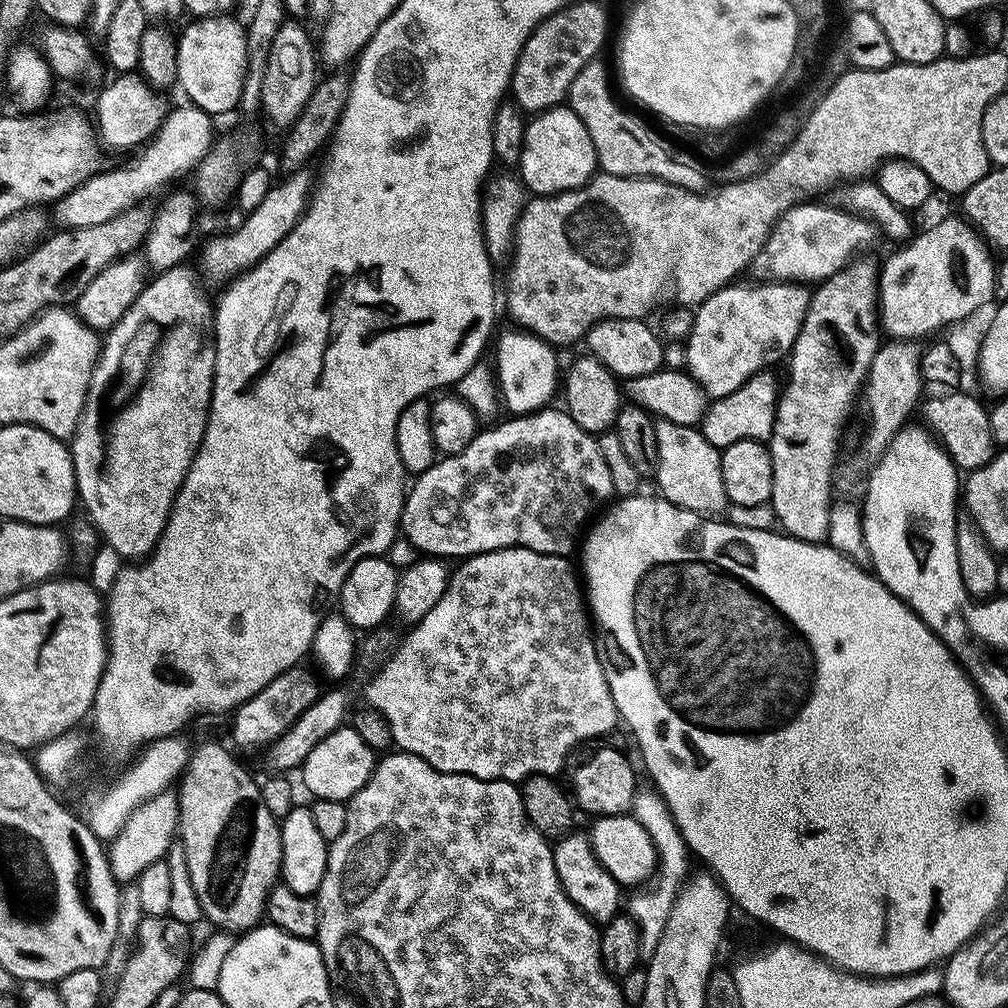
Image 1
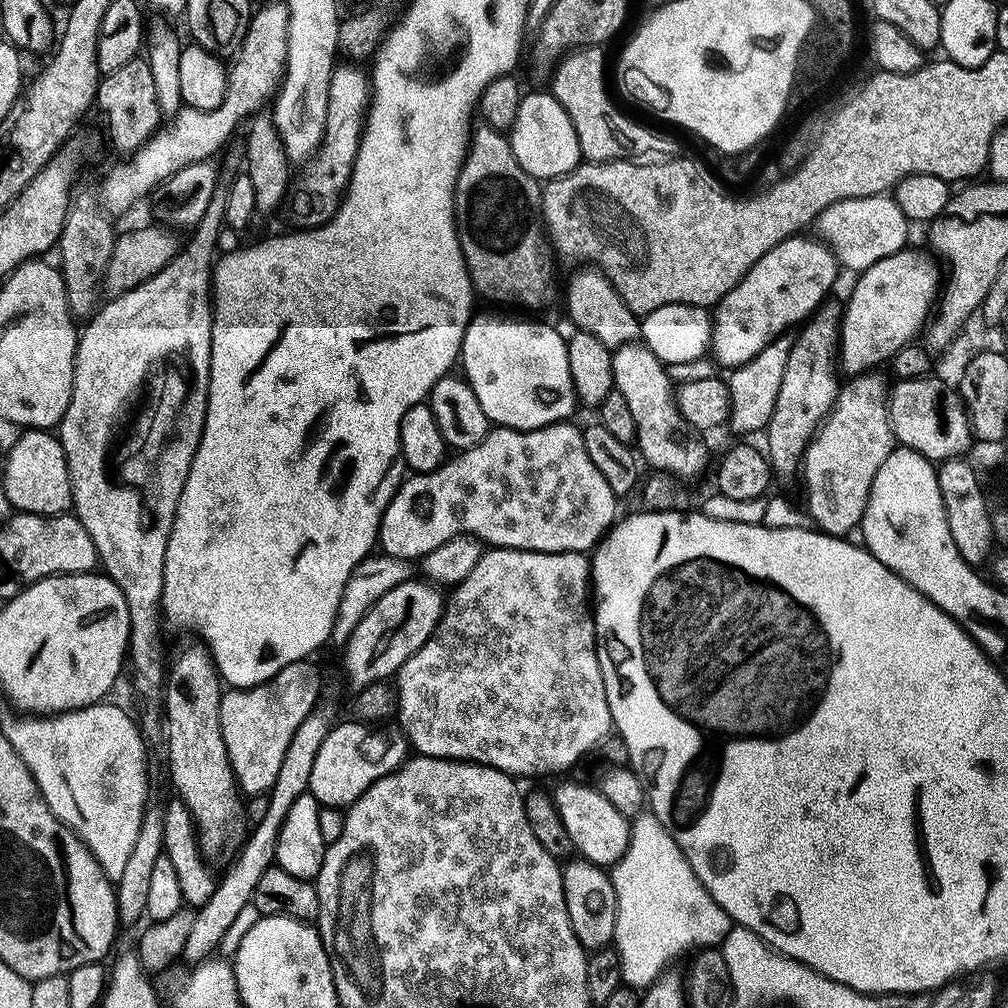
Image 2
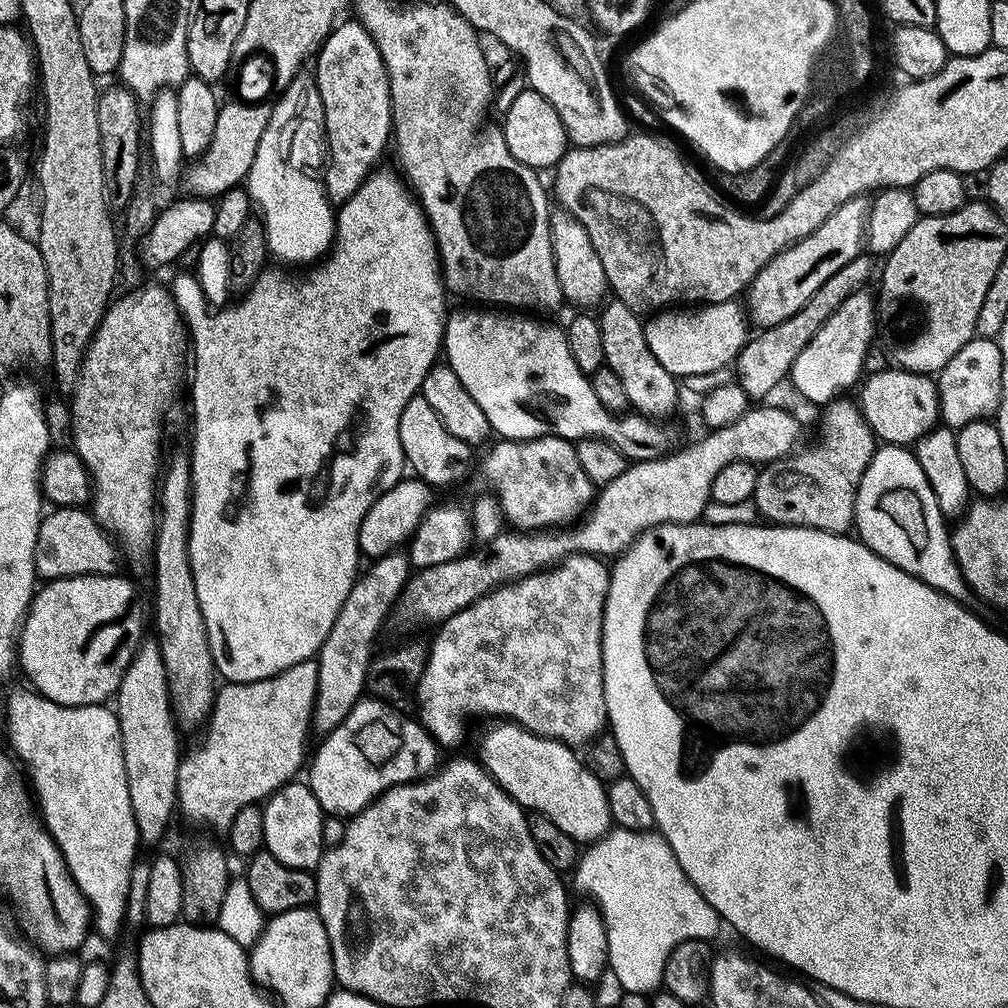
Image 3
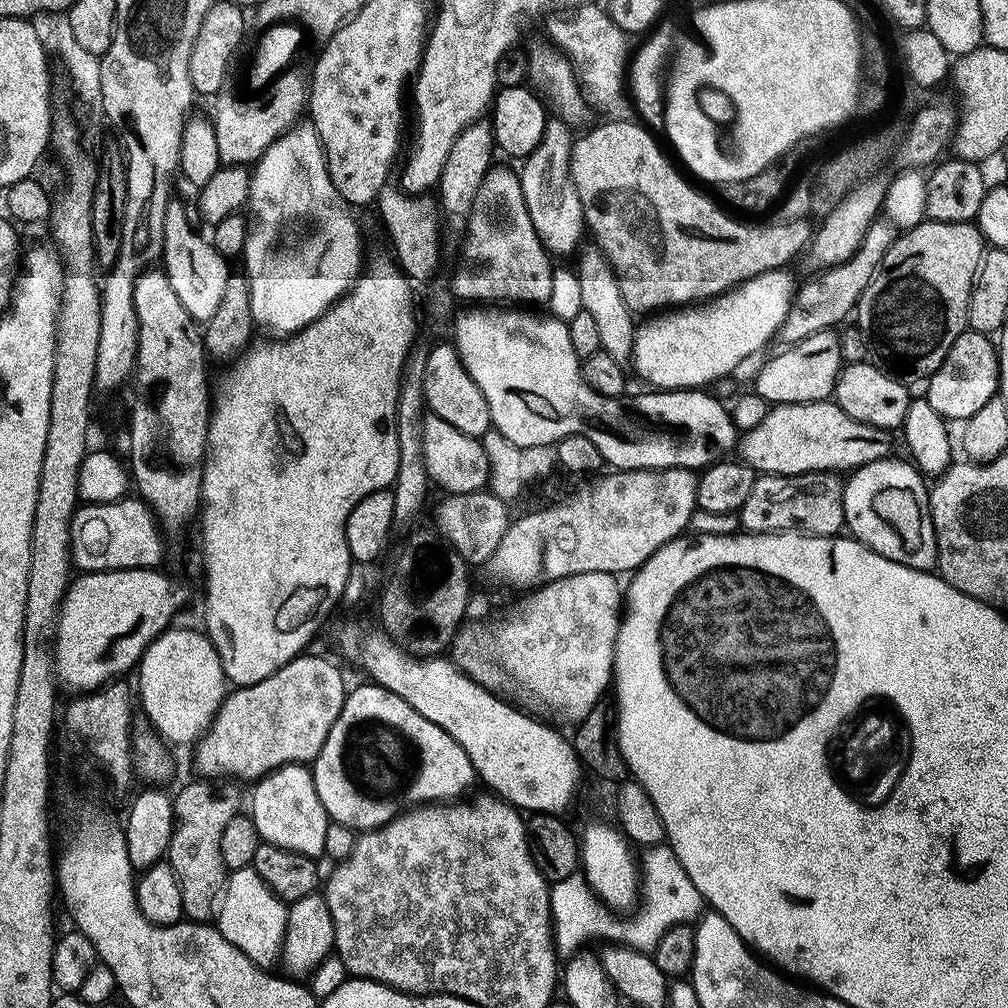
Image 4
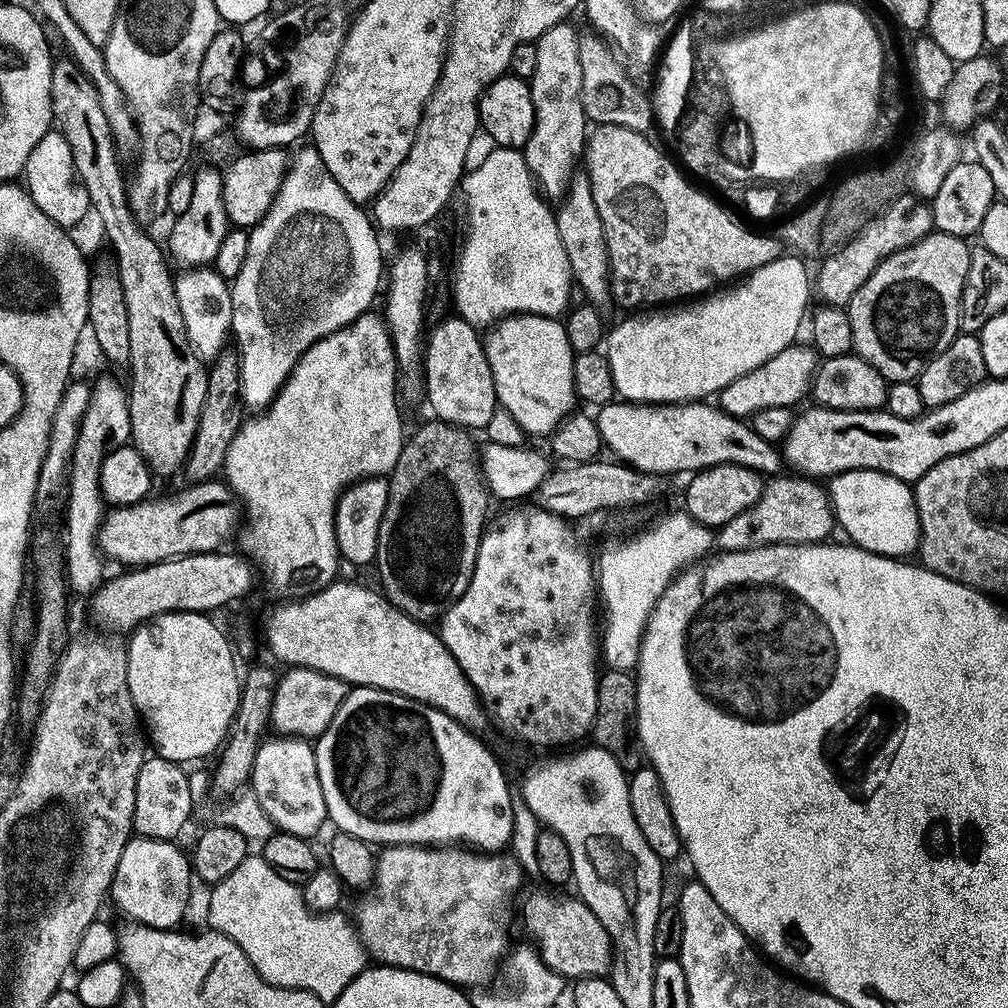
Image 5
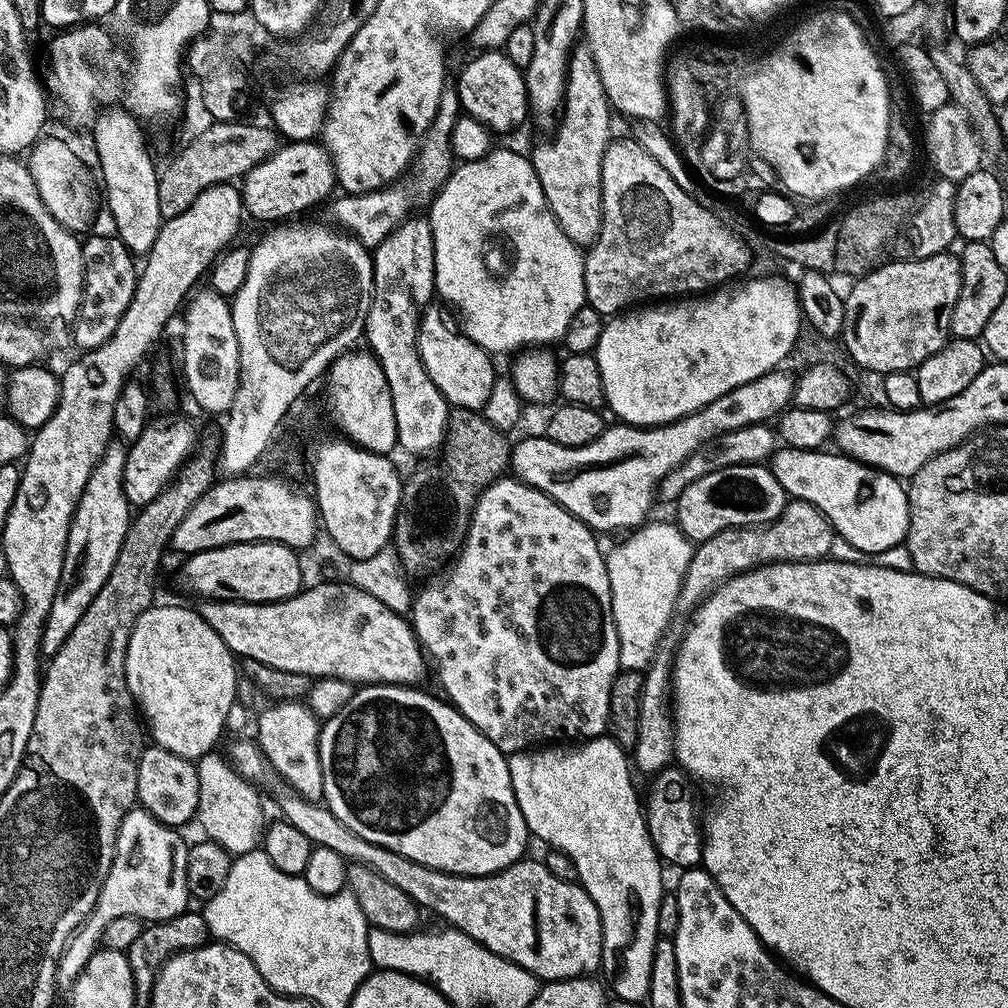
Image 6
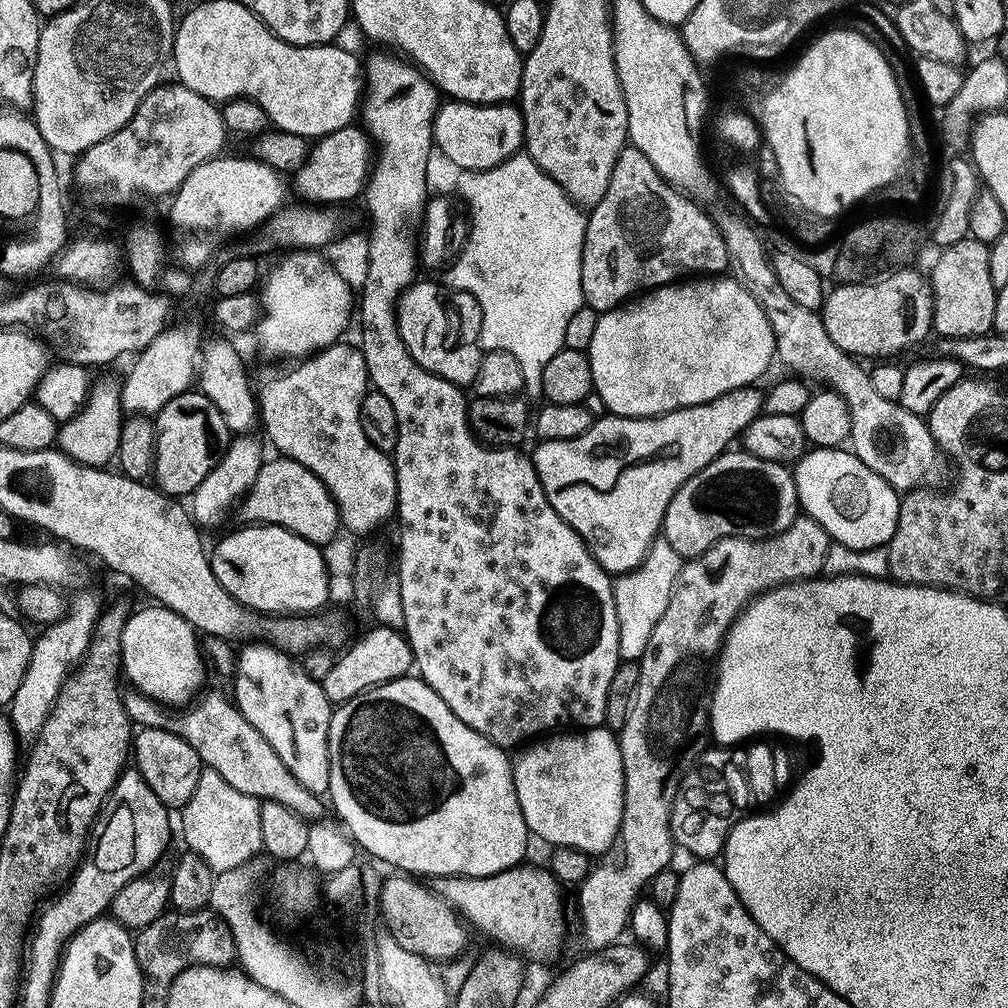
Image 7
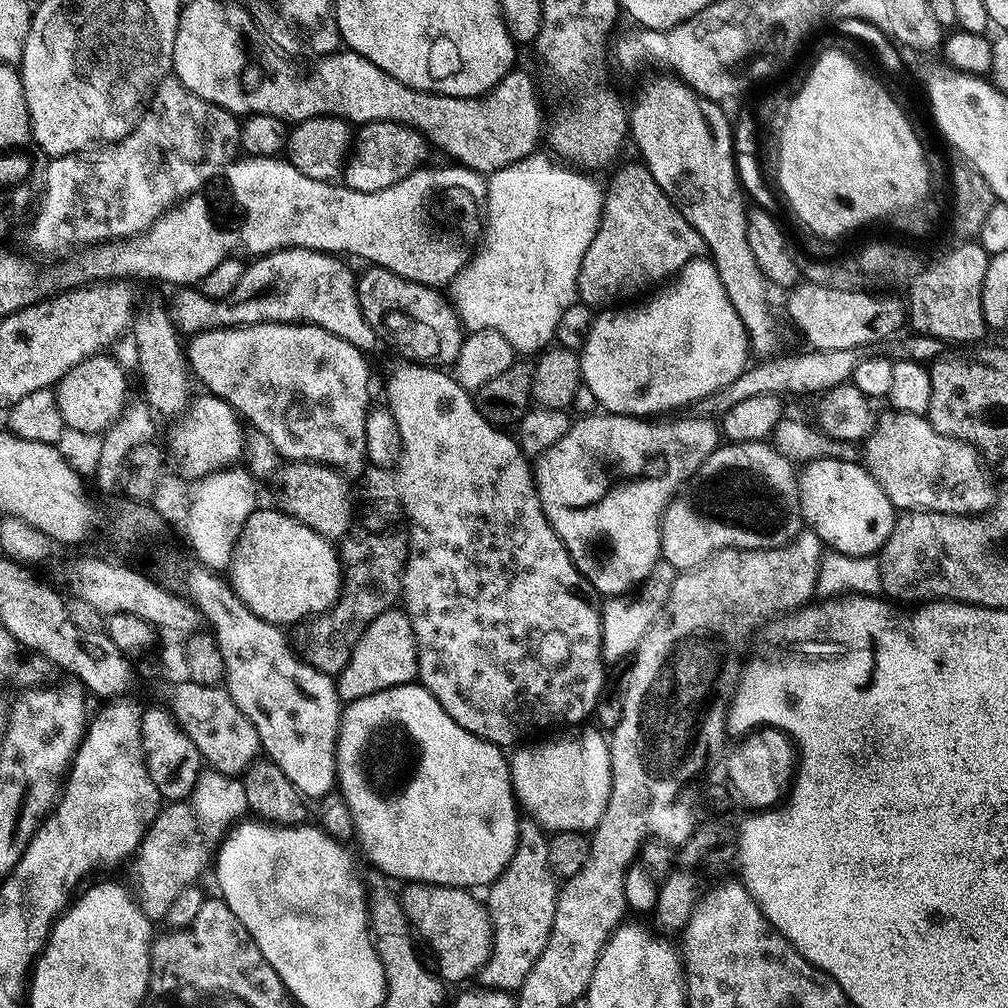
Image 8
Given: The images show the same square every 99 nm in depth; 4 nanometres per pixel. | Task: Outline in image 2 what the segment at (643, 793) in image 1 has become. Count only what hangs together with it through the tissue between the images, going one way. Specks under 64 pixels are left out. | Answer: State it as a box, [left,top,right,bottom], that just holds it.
[610,810,734,990]

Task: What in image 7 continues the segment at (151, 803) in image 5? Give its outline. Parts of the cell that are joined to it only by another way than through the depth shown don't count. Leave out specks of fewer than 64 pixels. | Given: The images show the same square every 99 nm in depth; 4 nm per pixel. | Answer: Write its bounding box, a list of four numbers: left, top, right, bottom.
[131,728,202,810]

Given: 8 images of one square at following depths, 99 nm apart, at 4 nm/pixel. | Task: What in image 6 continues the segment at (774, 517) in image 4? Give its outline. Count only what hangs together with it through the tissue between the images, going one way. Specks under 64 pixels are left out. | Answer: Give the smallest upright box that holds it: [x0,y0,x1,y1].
[678,499,834,609]

